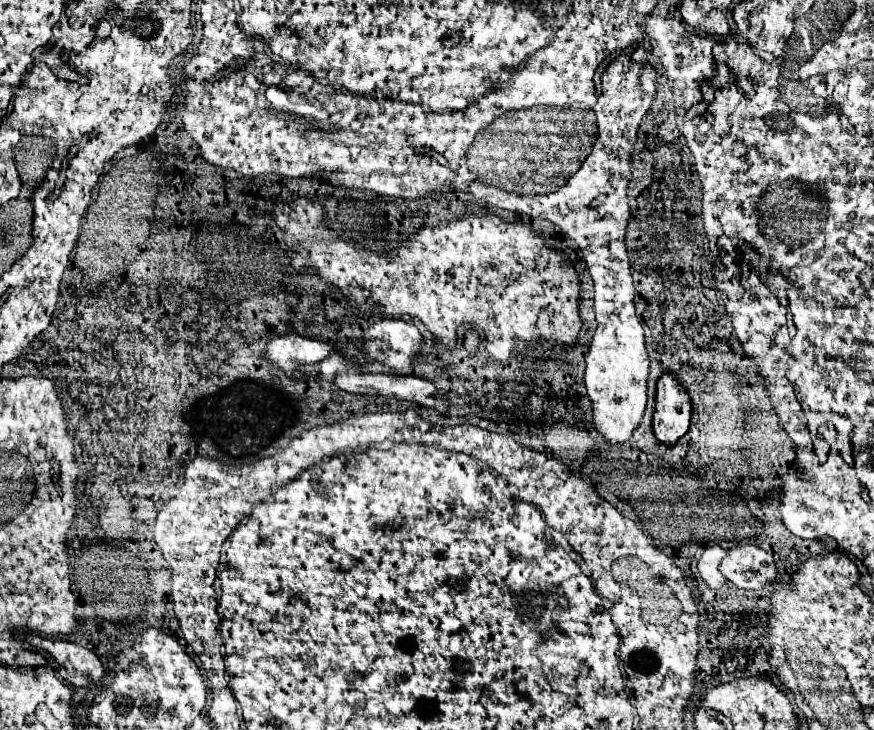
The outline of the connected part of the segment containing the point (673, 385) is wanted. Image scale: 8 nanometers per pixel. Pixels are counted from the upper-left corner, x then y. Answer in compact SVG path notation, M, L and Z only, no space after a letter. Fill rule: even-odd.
M665 374L657 382L657 400L653 412L653 434L663 446L675 446L689 430L691 396L675 380Z

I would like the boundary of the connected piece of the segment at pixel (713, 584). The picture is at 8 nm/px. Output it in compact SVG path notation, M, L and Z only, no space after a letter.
M711 546L711 548L707 548L703 552L703 556L701 556L699 564L697 564L701 580L713 590L719 590L723 586L723 582L725 582L725 578L719 572L719 562L721 562L721 556L725 556L725 552L727 550L721 548L721 546Z

